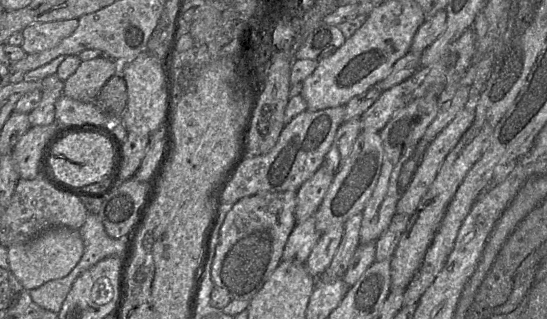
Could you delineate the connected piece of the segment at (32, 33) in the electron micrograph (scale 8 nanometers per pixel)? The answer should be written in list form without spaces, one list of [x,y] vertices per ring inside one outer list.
[[[78,18],[31,24],[23,30],[22,49],[26,54],[52,49],[69,37],[78,25]]]

